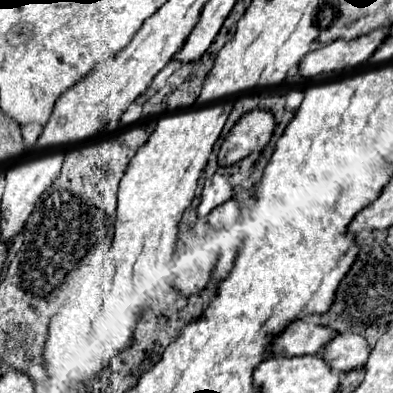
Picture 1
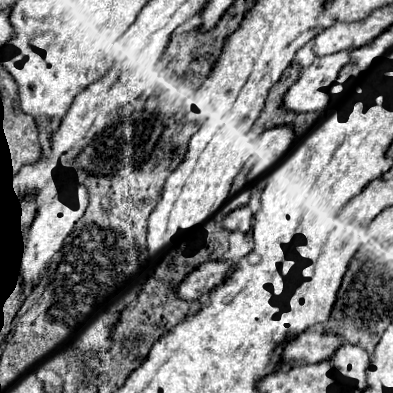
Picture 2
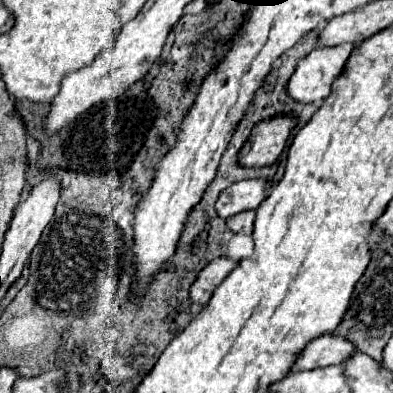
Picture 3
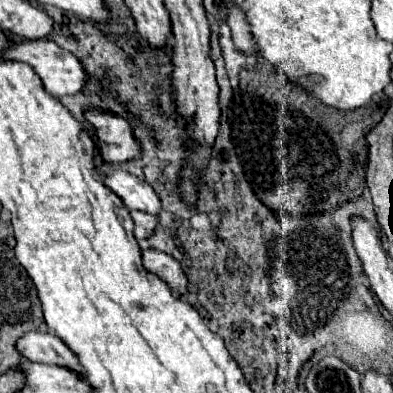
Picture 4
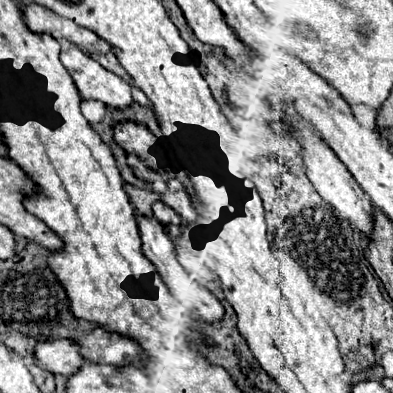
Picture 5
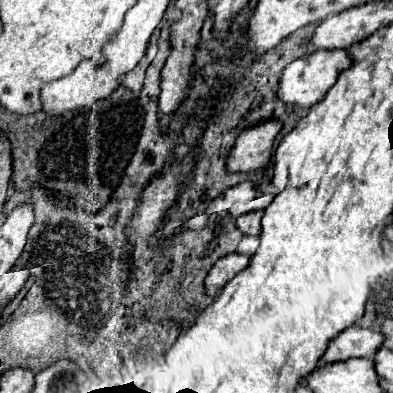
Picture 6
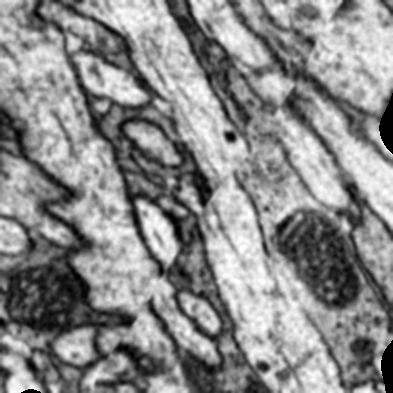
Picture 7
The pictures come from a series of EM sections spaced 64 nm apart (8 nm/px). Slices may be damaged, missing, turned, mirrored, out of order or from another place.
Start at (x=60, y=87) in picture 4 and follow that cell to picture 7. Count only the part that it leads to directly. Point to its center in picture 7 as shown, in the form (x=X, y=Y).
(x=97, y=78)

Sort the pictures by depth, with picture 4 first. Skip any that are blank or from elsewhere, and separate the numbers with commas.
4, 6, 3, 2, 1, 5, 7

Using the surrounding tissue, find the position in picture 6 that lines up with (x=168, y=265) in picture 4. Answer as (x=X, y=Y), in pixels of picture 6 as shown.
(x=229, y=264)

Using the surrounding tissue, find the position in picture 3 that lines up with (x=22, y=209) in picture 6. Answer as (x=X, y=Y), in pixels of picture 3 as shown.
(x=40, y=201)

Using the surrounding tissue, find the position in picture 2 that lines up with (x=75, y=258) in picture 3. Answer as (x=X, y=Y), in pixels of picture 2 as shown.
(x=96, y=278)

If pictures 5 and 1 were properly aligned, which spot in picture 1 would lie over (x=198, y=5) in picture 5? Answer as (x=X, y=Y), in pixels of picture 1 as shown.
(x=197, y=33)

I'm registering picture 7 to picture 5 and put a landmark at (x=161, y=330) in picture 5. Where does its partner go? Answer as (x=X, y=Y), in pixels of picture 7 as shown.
(x=148, y=347)

